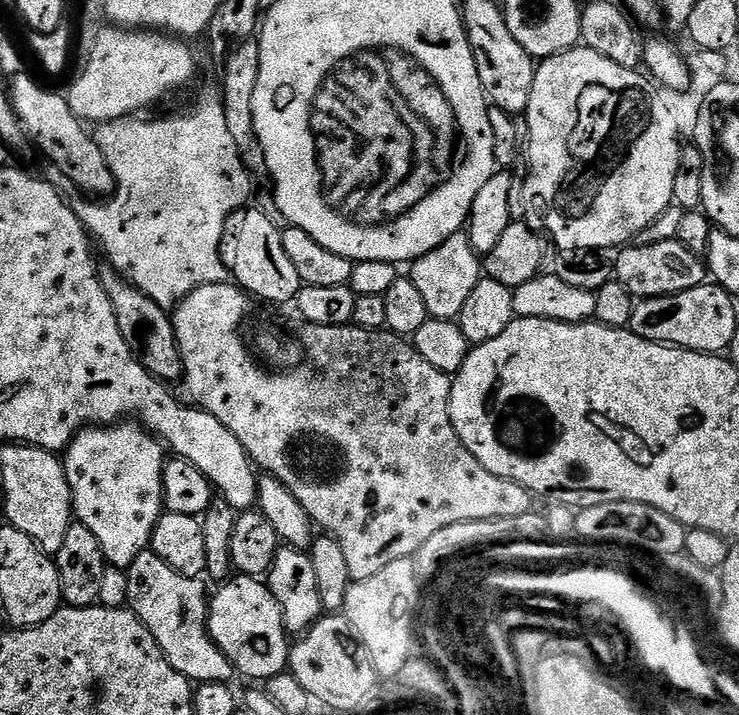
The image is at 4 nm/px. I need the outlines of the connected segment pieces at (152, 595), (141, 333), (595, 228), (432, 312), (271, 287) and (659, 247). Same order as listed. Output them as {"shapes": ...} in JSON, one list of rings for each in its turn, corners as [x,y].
{"shapes":[[[[146,550],[134,558],[126,570],[128,573],[127,607],[154,634],[154,642],[162,650],[166,662],[178,670],[193,685],[218,682],[228,684],[234,669],[230,658],[208,633],[209,589],[204,589],[204,580],[194,576],[183,576],[178,570],[170,570],[162,558]]],[[[110,266],[101,267],[99,274],[102,286],[110,298],[110,306],[114,306],[114,318],[118,318],[118,330],[122,330],[123,340],[137,356],[139,363],[162,382],[179,381],[183,375],[183,364],[169,309],[158,306],[158,302],[142,294],[142,290],[129,284]]],[[[583,46],[571,48],[569,52],[560,52],[557,56],[549,56],[539,61],[534,86],[530,90],[530,102],[526,113],[526,119],[528,119],[528,132],[526,128],[528,177],[524,180],[523,219],[535,232],[546,233],[547,239],[551,243],[553,240],[557,244],[557,249],[619,249],[621,246],[635,241],[636,235],[642,230],[646,230],[646,226],[650,226],[650,222],[654,222],[654,218],[658,218],[658,214],[662,214],[667,208],[673,207],[674,178],[680,167],[682,137],[678,126],[675,125],[674,114],[669,101],[665,98],[663,100],[659,96],[661,93],[657,91],[653,81],[647,75],[641,74],[639,76],[640,74],[637,69],[618,66],[618,62],[610,62],[610,58],[602,58],[602,54]]],[[[463,231],[446,238],[446,242],[430,250],[430,254],[422,254],[422,258],[412,261],[410,271],[410,279],[421,292],[429,317],[456,320],[462,314],[462,306],[466,306],[466,298],[470,298],[474,286],[478,286],[482,279],[482,260],[474,250],[467,231]]],[[[253,206],[232,212],[224,227],[220,243],[220,260],[227,266],[228,275],[249,297],[269,300],[272,304],[295,301],[302,287],[298,270],[290,263],[282,246],[281,229],[264,212]]],[[[677,239],[658,242],[654,246],[624,246],[614,260],[614,276],[630,290],[633,297],[669,296],[705,283],[706,265]]]]}

